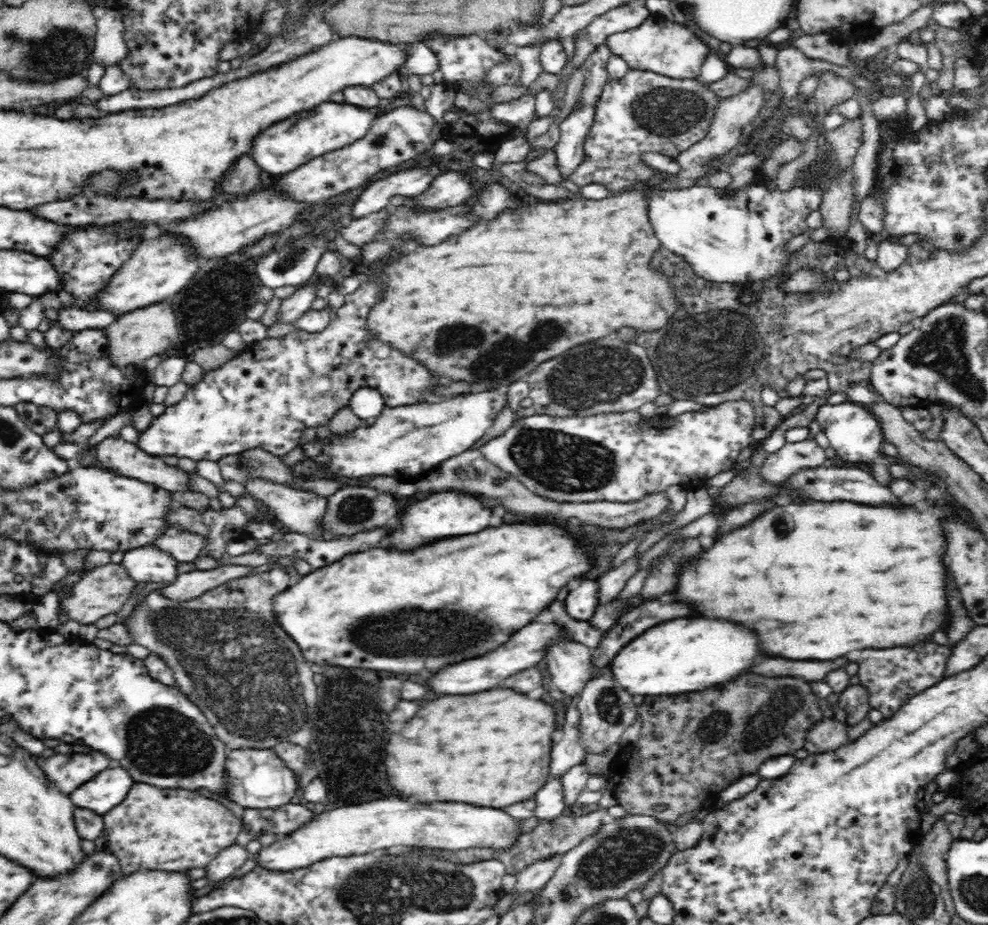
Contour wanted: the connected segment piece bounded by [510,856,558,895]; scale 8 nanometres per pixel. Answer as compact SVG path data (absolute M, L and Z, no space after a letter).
M556 856L540 859L528 865L524 870L515 874L516 882L510 895L518 895L529 892L538 892L538 889L543 889L544 885L552 878L552 874L556 872L558 860Z

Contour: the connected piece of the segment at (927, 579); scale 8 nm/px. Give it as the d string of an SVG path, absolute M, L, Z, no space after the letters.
M794 502L784 503L752 520L748 526L734 530L732 534L722 536L710 550L704 550L700 560L688 568L684 568L680 576L680 584L676 590L678 602L694 606L706 618L724 618L744 626L750 626L758 636L762 650L766 654L780 654L792 660L834 660L852 650L866 648L896 648L896 646L914 646L918 642L930 640L930 636L944 628L948 602L946 602L946 580L948 572L944 566L946 548L942 548L944 532L938 532L938 516L930 512L930 508L920 510L918 506L864 506L854 502Z

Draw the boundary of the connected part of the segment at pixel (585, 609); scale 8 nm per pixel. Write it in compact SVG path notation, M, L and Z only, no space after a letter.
M582 580L576 590L572 590L566 598L566 611L576 620L590 620L598 606L600 606L600 595L598 595L599 584L592 580Z

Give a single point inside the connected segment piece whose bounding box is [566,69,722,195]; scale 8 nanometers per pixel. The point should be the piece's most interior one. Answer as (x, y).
(644, 112)

